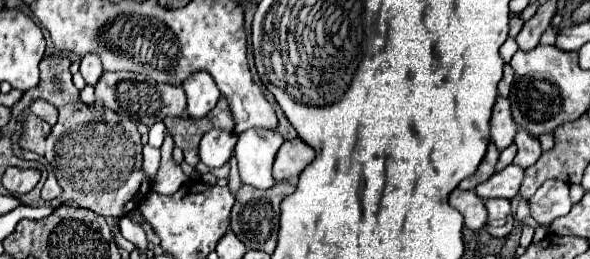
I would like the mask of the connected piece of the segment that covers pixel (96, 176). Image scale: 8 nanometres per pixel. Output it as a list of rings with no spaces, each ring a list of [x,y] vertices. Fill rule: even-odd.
[[[47,55],[39,63],[41,81],[37,87],[23,93],[19,103],[31,103],[37,97],[57,105],[59,109],[59,127],[49,127],[37,115],[29,115],[23,123],[19,145],[33,153],[41,153],[47,163],[53,167],[59,187],[63,189],[61,201],[73,199],[85,209],[91,209],[103,217],[123,217],[129,211],[137,209],[149,193],[149,177],[143,171],[141,155],[141,133],[137,131],[137,121],[117,115],[115,111],[101,107],[95,111],[95,105],[85,105],[79,99],[79,89],[71,81],[69,59]],[[55,77],[61,79],[61,89],[55,85]],[[75,182],[75,191],[71,183]],[[135,183],[135,187],[131,187]]]

